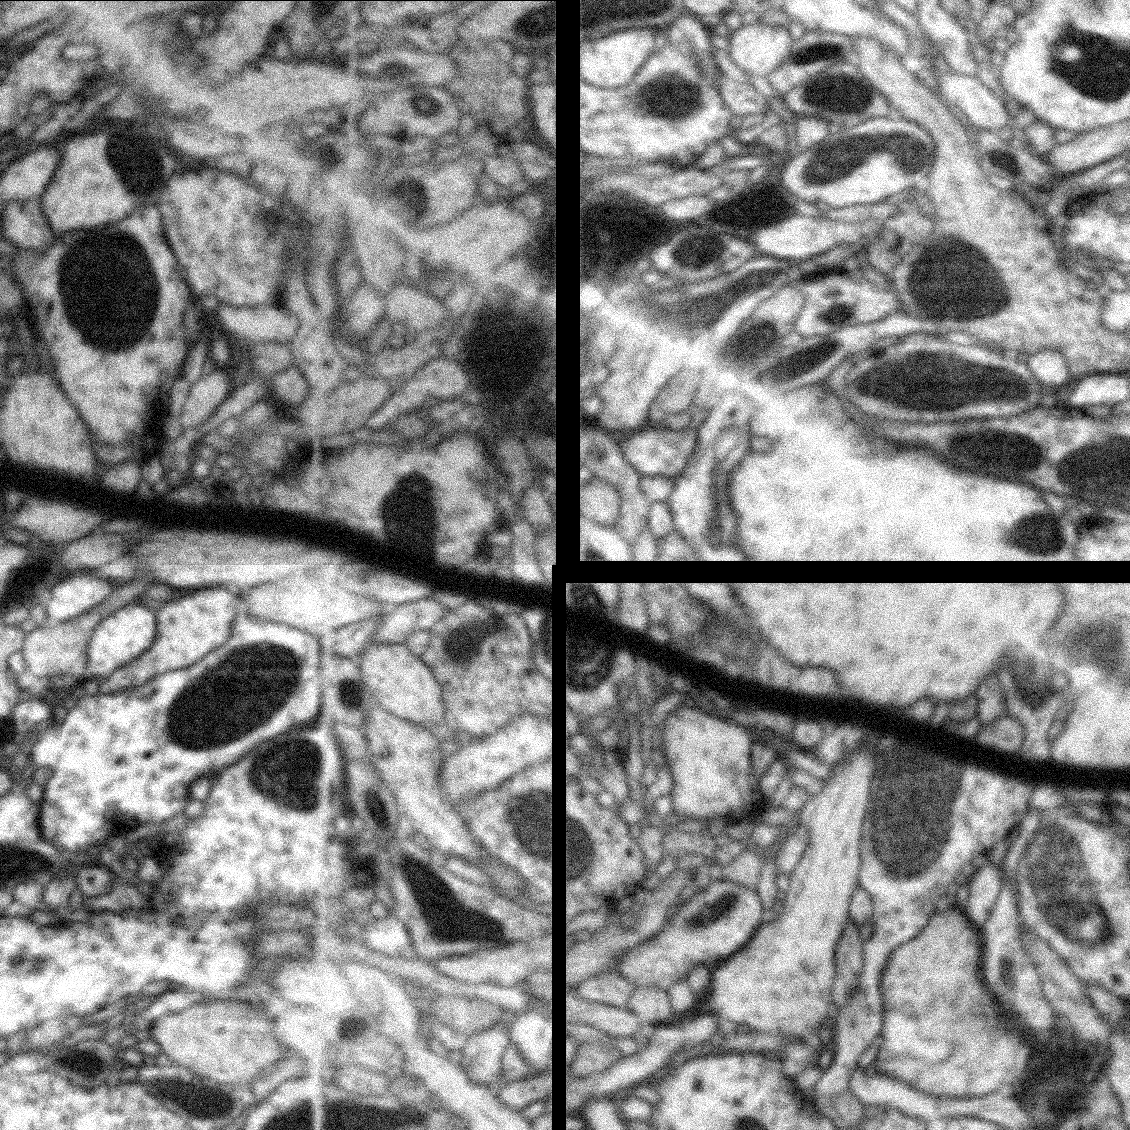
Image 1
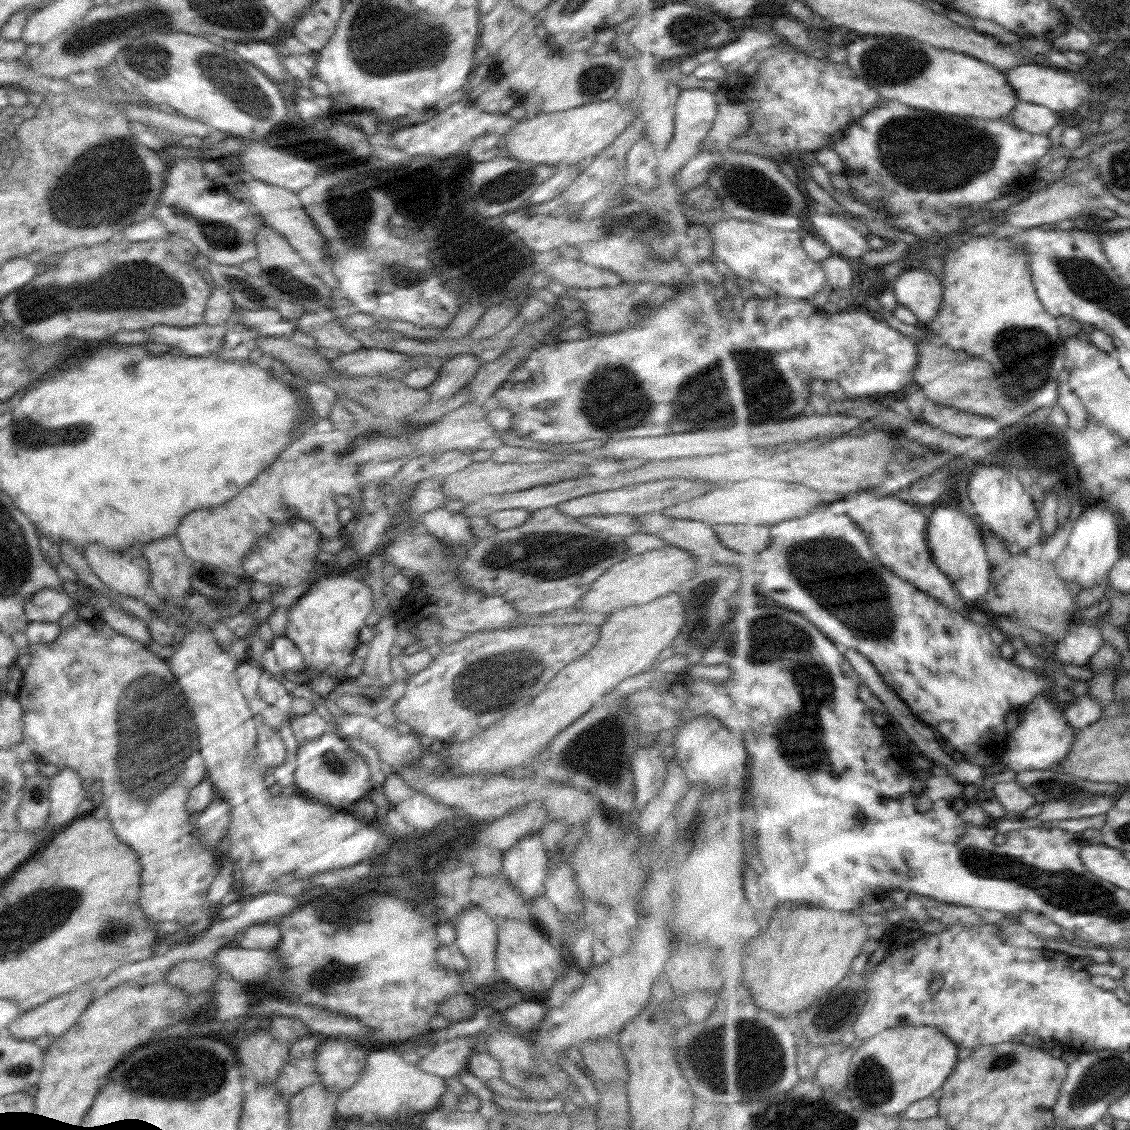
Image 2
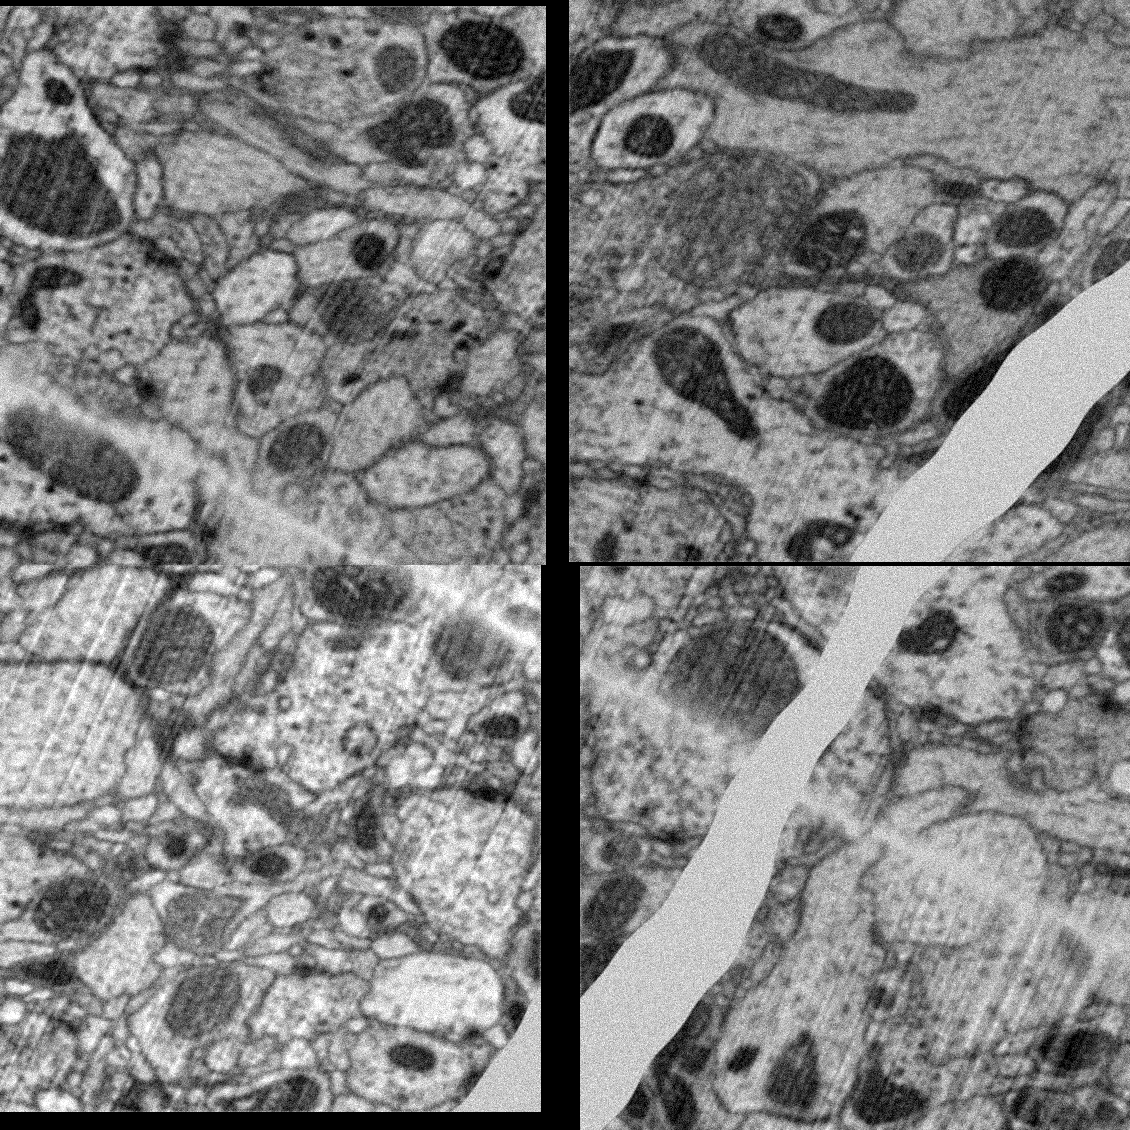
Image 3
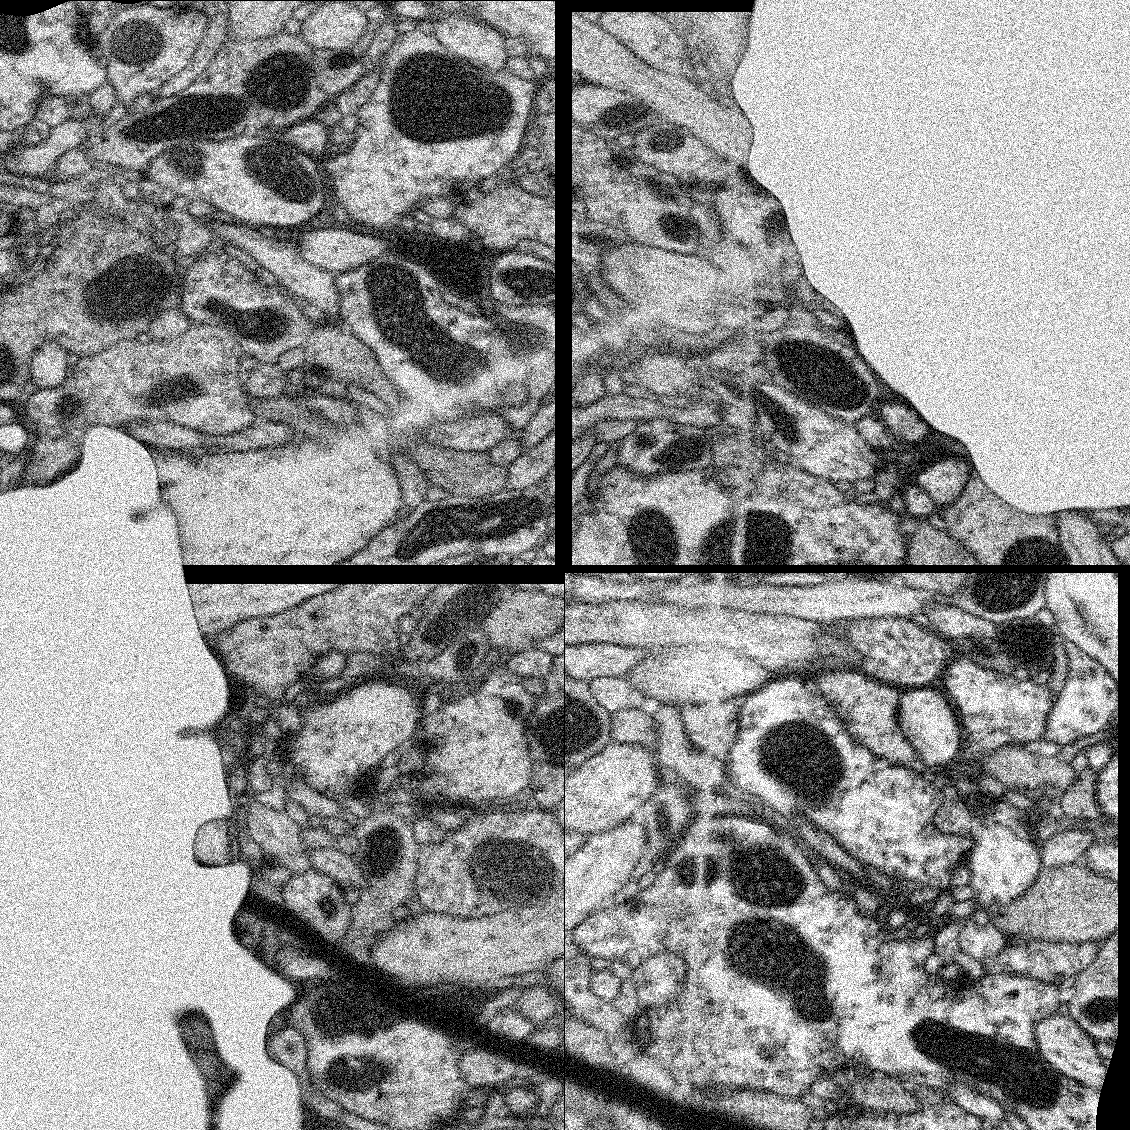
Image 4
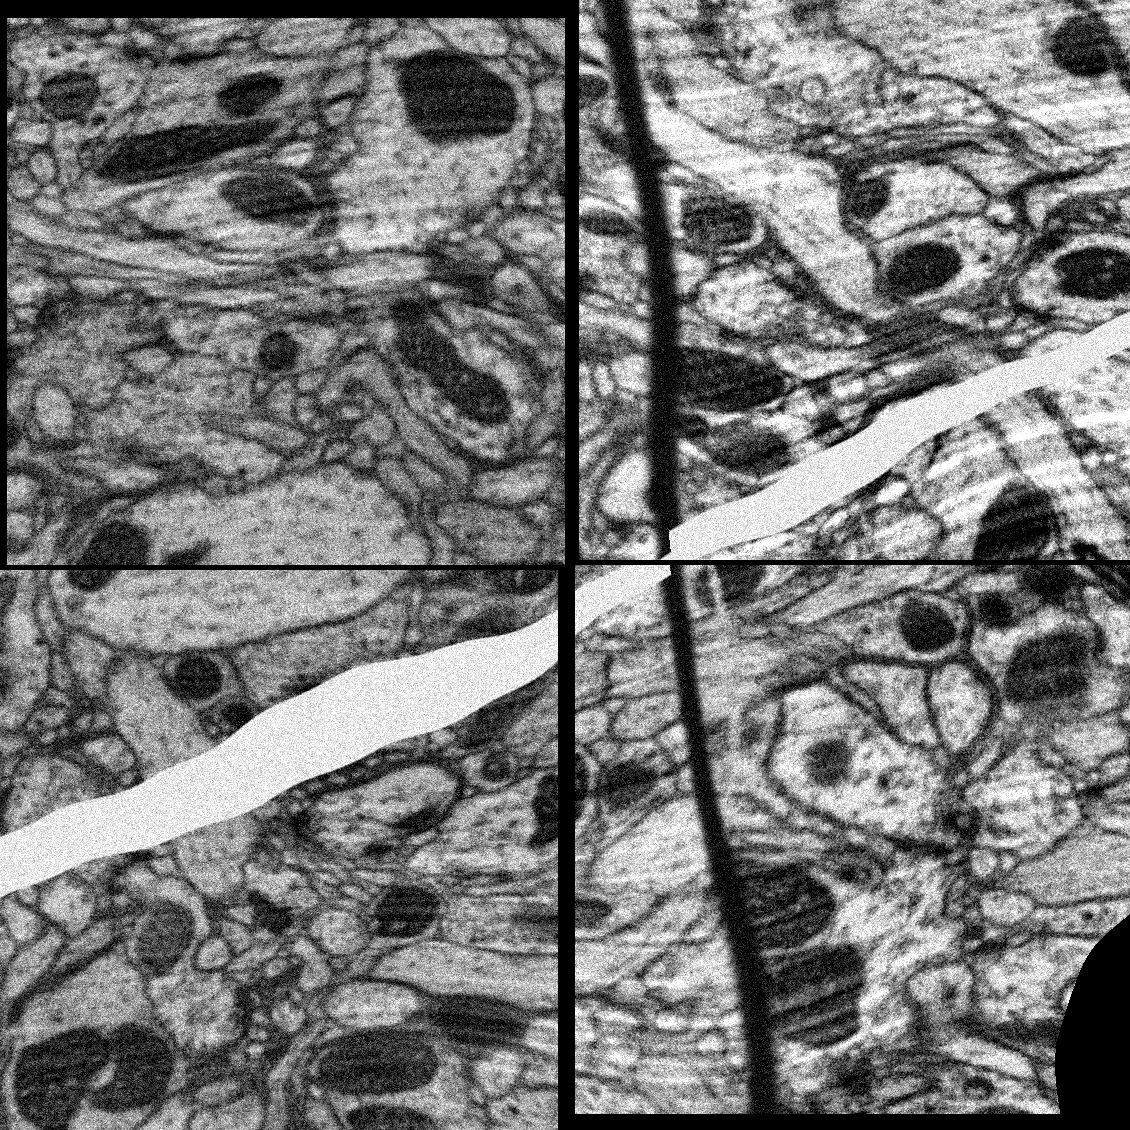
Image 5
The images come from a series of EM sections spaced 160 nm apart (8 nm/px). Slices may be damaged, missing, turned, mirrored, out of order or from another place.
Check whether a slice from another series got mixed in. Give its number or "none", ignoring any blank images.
3

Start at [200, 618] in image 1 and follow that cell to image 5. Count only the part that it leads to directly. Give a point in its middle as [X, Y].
[904, 694]

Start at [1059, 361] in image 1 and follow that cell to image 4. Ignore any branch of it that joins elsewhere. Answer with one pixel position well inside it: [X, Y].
[49, 367]

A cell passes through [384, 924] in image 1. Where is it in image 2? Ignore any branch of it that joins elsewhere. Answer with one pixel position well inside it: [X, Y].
[649, 770]

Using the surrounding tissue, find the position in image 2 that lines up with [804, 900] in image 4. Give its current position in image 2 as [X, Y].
[845, 704]

